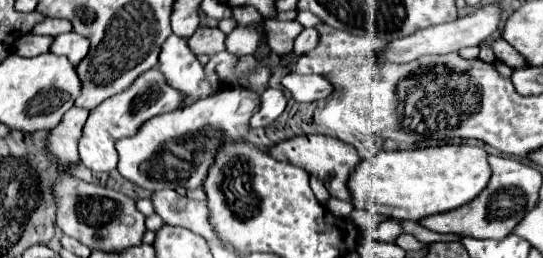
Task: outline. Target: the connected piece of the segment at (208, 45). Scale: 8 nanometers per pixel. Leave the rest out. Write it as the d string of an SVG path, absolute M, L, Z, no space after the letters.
M198 27L196 33L188 39L188 47L192 49L192 53L196 55L216 55L220 51L224 51L224 39L226 35L220 29L208 29L208 27Z

